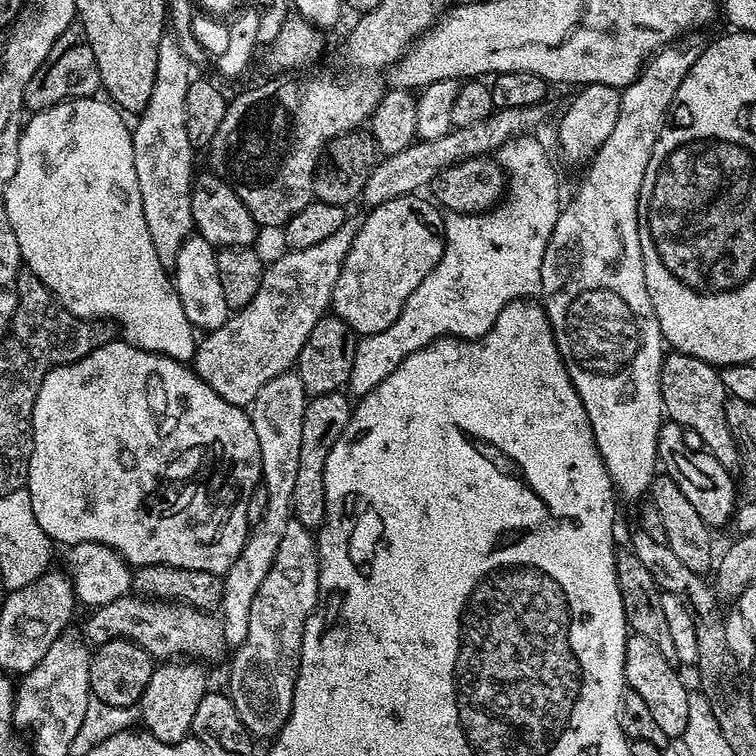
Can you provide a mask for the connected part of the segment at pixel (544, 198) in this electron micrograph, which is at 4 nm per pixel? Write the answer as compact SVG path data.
M536 134L516 136L494 153L495 163L506 173L506 198L501 199L495 208L486 212L448 212L444 216L444 254L438 266L434 266L434 270L422 278L422 286L418 286L418 290L406 298L406 306L402 306L402 314L398 314L395 322L378 334L357 339L354 370L347 382L347 387L352 388L353 397L359 398L374 390L374 386L390 378L390 374L394 374L397 366L408 356L433 344L440 337L476 340L495 326L496 319L510 302L541 295L542 258L560 217L562 199L560 176L538 137Z

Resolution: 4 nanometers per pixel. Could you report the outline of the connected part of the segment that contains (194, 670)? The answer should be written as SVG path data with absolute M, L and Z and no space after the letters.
M160 662L153 667L150 682L146 682L146 690L138 705L143 731L154 734L158 742L171 744L182 742L190 735L198 702L202 702L210 688L208 672L203 667L205 665L200 662Z

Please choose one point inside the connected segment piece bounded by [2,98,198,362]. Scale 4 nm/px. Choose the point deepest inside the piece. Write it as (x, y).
(74, 203)

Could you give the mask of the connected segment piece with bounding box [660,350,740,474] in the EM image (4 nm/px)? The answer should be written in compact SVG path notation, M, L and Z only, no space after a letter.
M672 350L665 355L660 385L667 419L673 424L679 424L693 437L696 435L704 443L701 445L707 452L718 458L718 462L722 462L728 472L739 473L740 451L734 442L734 434L730 434L730 425L726 422L726 402L730 397L722 386L719 371L690 354Z

